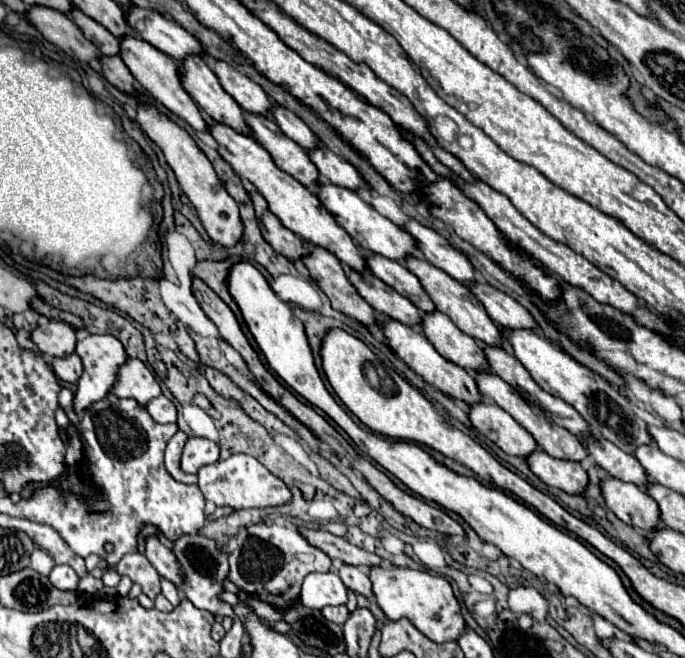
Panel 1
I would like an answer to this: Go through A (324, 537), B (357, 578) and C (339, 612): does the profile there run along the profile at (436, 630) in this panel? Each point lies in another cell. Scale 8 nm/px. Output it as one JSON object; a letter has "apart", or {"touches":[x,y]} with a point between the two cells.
{"A":{"touches":[374,564]},"B":{"touches":[370,582]},"C":"apart"}

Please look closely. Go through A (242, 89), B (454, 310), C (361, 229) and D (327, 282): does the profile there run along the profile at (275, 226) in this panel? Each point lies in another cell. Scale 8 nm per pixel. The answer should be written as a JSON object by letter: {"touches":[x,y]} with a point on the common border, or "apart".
{"A":"apart","B":"apart","C":"apart","D":{"touches":[305,254]}}

